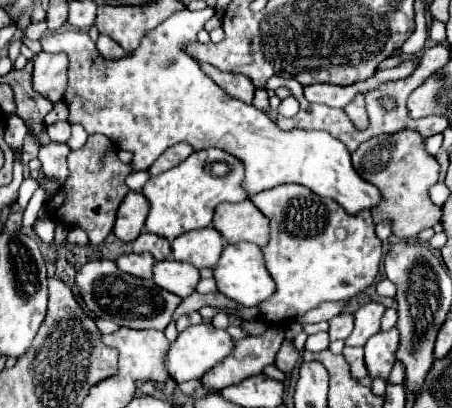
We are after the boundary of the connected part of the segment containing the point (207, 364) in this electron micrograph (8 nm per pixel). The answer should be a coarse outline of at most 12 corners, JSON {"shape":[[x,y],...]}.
{"shape":[[201,322],[181,332],[167,354],[177,384],[199,380],[227,358],[227,330]]}

